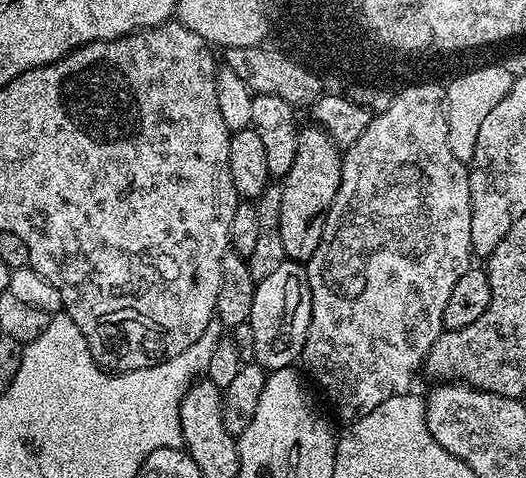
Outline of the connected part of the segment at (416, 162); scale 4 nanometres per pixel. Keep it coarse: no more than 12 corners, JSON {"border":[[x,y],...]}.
{"border":[[440,83],[344,149],[300,363],[406,395],[474,263]]}

